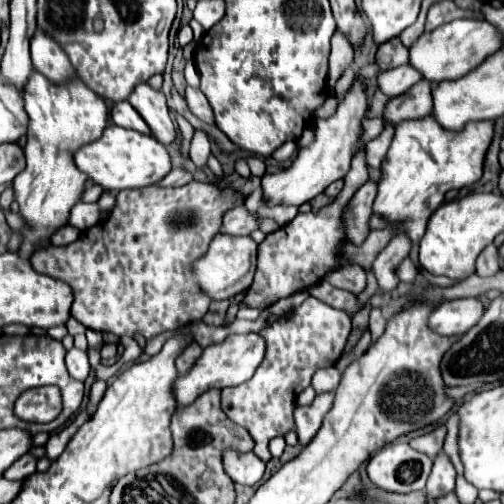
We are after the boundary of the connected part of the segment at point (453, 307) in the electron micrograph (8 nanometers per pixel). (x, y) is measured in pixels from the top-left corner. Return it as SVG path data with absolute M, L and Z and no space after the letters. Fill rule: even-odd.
M460 298L440 302L428 316L428 328L440 336L460 336L468 332L480 318L484 306L476 298Z

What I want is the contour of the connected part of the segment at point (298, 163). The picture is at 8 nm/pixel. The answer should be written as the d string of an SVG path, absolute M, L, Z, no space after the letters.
M356 80L346 94L346 98L340 102L338 110L330 118L318 118L316 120L316 140L310 144L310 148L302 148L294 160L294 164L286 170L264 174L262 178L262 192L264 192L264 206L300 206L314 196L322 194L326 186L346 176L350 168L352 156L358 152L358 138L360 138L360 126L366 116L366 94L362 90L362 82Z

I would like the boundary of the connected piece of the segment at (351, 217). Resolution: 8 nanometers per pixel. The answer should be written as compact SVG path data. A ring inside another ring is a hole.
M368 180L362 184L356 194L350 198L342 212L342 224L346 228L346 238L354 244L362 244L368 236L368 218L372 216L370 204L376 196L376 182Z

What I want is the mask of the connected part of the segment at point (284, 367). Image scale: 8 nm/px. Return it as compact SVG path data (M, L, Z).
M308 296L300 306L276 318L272 324L262 328L258 336L266 342L266 354L262 364L256 368L254 376L234 388L222 388L222 410L234 422L246 428L254 440L254 454L268 462L272 456L268 452L268 442L274 436L284 436L294 428L294 400L310 386L316 368L334 366L340 358L348 336L352 332L352 320L346 312L336 310L322 300Z

